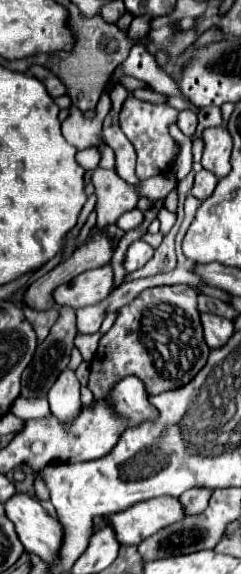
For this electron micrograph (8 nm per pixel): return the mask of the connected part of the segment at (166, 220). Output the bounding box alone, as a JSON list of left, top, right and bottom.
[158,208,176,236]

